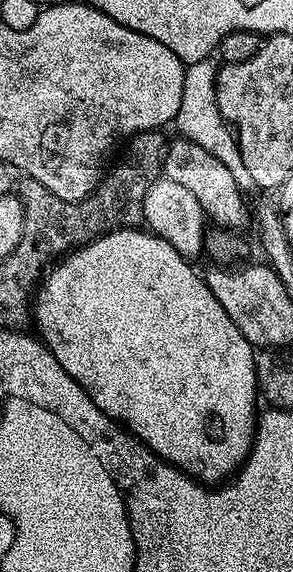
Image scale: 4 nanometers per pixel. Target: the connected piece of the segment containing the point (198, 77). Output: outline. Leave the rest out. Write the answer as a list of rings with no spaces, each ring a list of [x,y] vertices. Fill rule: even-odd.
[[[207,58],[185,66],[184,80],[182,81],[182,105],[178,105],[174,127],[180,130],[177,132],[183,138],[194,141],[194,145],[202,145],[202,149],[206,149],[206,153],[210,153],[215,159],[222,161],[222,165],[226,165],[226,169],[230,169],[230,173],[234,173],[240,188],[248,189],[253,186],[252,178],[250,173],[246,173],[246,165],[242,165],[240,147],[236,143],[235,134],[218,109],[218,101],[216,100],[218,67],[212,62],[211,58]]]

